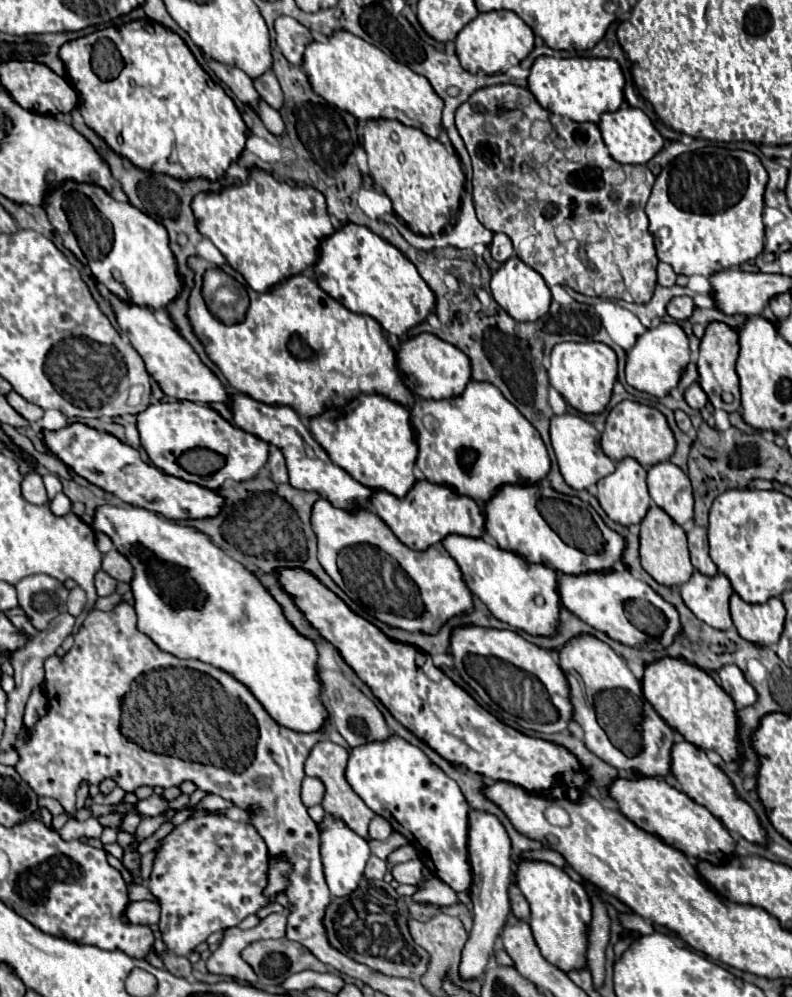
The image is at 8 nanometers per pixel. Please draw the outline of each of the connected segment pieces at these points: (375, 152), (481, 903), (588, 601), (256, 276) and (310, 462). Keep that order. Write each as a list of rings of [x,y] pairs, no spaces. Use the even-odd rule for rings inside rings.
[[[376,119],[368,121],[364,129],[364,151],[368,155],[370,177],[390,197],[396,215],[404,219],[410,231],[416,235],[436,235],[450,223],[450,217],[460,207],[464,171],[458,157],[448,153],[438,139],[400,121]]]
[[[470,811],[468,819],[468,859],[472,867],[472,889],[470,899],[474,905],[474,927],[468,933],[468,943],[462,951],[458,973],[464,981],[480,979],[490,963],[490,955],[498,941],[500,929],[510,913],[508,889],[512,883],[512,845],[510,839],[494,815],[482,811]]]
[[[628,569],[622,571],[594,571],[594,573],[584,573],[584,575],[558,575],[558,595],[560,603],[572,611],[576,617],[580,617],[584,623],[594,627],[596,631],[606,633],[608,637],[630,645],[630,647],[648,647],[652,651],[662,649],[672,643],[674,635],[680,633],[680,621],[678,621],[678,611],[674,605],[664,601],[652,587],[648,587],[644,581],[638,581],[630,575]],[[626,599],[648,599],[654,607],[658,607],[664,617],[666,617],[666,627],[658,639],[658,643],[646,643],[646,635],[638,631],[624,615],[624,601]]]
[[[260,167],[248,169],[248,181],[246,181],[246,183],[234,185],[234,187],[230,187],[230,189],[228,189],[228,187],[222,187],[218,195],[212,193],[212,191],[210,191],[210,193],[200,193],[200,195],[196,195],[196,197],[192,199],[192,213],[194,213],[194,217],[196,217],[196,227],[198,227],[198,231],[200,231],[204,237],[208,237],[208,239],[218,247],[218,251],[226,257],[226,261],[228,261],[236,271],[240,271],[240,273],[244,275],[246,283],[248,283],[254,291],[260,291],[260,293],[264,293],[264,291],[270,289],[272,285],[276,285],[276,283],[288,279],[290,275],[302,273],[304,269],[312,267],[312,265],[316,263],[316,259],[318,259],[318,245],[320,245],[320,241],[322,241],[324,237],[328,237],[330,233],[334,233],[334,225],[332,225],[332,221],[330,221],[330,217],[328,217],[328,211],[326,211],[324,195],[322,195],[318,189],[308,187],[308,185],[288,185],[286,181],[280,181],[280,179],[276,179],[274,175],[262,171]]]
[[[232,393],[228,405],[232,411],[232,419],[240,429],[256,435],[258,439],[262,439],[266,443],[274,443],[276,447],[282,449],[282,453],[286,457],[292,487],[304,489],[304,491],[318,491],[322,497],[326,497],[330,503],[334,503],[336,507],[342,507],[342,509],[356,509],[356,505],[366,505],[370,501],[372,491],[368,487],[364,487],[362,483],[354,481],[344,469],[340,469],[338,465],[334,465],[330,461],[326,451],[314,441],[308,427],[300,421],[300,417],[296,415],[296,411],[292,407],[268,405],[268,403],[252,399],[244,393]]]

